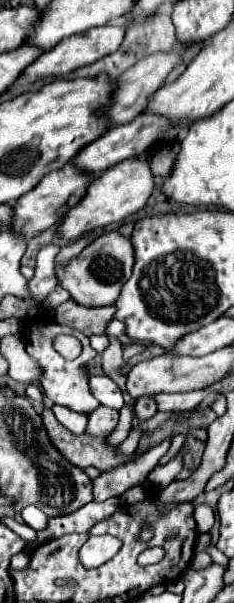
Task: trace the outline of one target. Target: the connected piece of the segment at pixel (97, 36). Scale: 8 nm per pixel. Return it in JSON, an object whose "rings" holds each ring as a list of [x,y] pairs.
{"rings":[[[101,26],[101,28],[93,28],[89,32],[83,34],[75,34],[65,38],[63,42],[59,42],[53,50],[43,52],[33,64],[29,64],[21,76],[25,76],[31,82],[37,82],[41,78],[51,78],[51,76],[67,76],[73,70],[81,68],[81,66],[89,66],[97,60],[101,60],[103,56],[111,54],[113,50],[117,50],[117,46],[121,46],[121,38],[125,34],[125,28],[119,26]]]}

